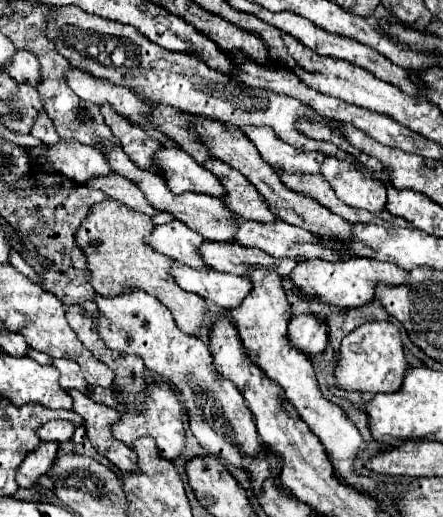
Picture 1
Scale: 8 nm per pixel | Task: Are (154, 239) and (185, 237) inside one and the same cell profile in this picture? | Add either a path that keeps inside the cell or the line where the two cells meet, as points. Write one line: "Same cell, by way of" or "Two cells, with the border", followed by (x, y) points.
Same cell, by way of (169, 239)

